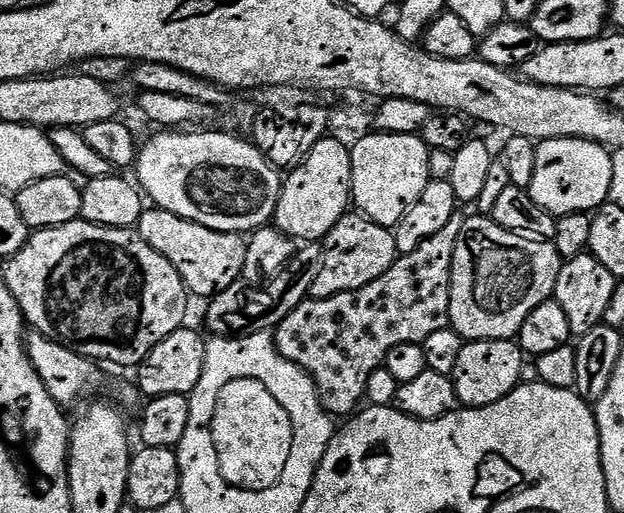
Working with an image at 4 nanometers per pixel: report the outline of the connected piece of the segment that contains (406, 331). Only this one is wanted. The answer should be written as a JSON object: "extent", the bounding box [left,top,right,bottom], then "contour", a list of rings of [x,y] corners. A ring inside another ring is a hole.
{"extent":[275,217,464,415],"contour":[[[453,217],[447,228],[443,228],[443,232],[419,244],[415,252],[400,255],[397,262],[391,268],[387,268],[383,276],[379,276],[379,280],[371,280],[371,284],[363,288],[339,292],[335,296],[326,298],[310,296],[277,325],[275,343],[278,351],[312,375],[330,415],[352,415],[366,401],[368,381],[377,369],[384,367],[385,357],[391,352],[391,348],[408,342],[423,344],[427,336],[431,336],[431,332],[450,329],[451,264],[455,256],[455,244],[463,232],[464,223],[464,217]]]}

